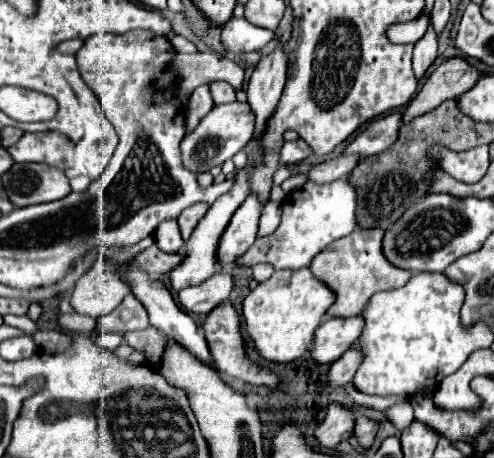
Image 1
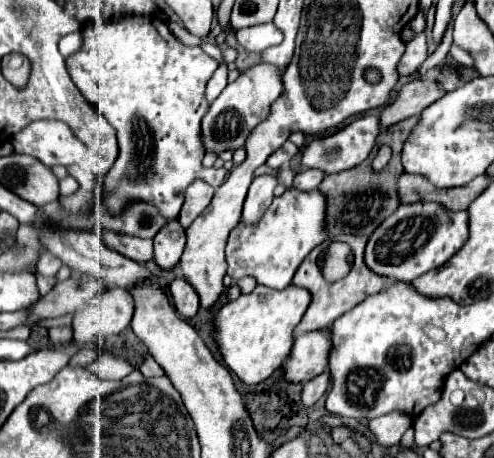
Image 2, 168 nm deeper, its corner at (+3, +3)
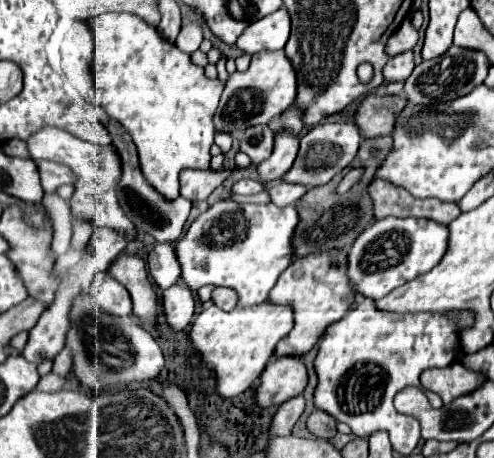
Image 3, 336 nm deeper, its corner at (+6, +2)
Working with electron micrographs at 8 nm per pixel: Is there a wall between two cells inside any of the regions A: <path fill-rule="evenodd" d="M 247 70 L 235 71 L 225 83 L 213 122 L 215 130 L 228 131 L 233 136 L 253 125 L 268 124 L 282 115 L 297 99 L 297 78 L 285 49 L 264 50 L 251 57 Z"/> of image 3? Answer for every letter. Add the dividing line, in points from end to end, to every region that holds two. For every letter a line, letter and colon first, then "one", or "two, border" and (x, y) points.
A: one

